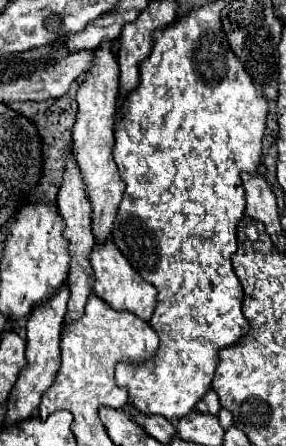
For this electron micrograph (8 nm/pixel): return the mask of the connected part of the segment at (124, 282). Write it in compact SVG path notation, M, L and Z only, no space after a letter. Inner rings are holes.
M105 241L105 243L97 243L91 251L91 267L93 267L93 275L95 275L95 283L93 283L93 291L105 299L107 305L111 305L113 309L121 311L131 311L137 313L137 317L141 319L151 319L153 309L157 305L157 291L153 289L151 283L147 283L131 265L129 261L123 257L123 253L115 247L113 241Z

